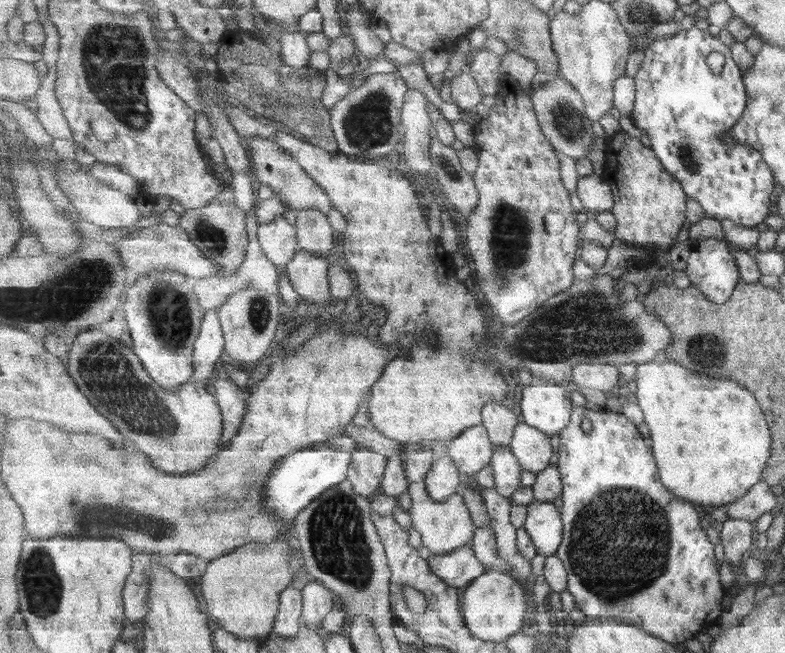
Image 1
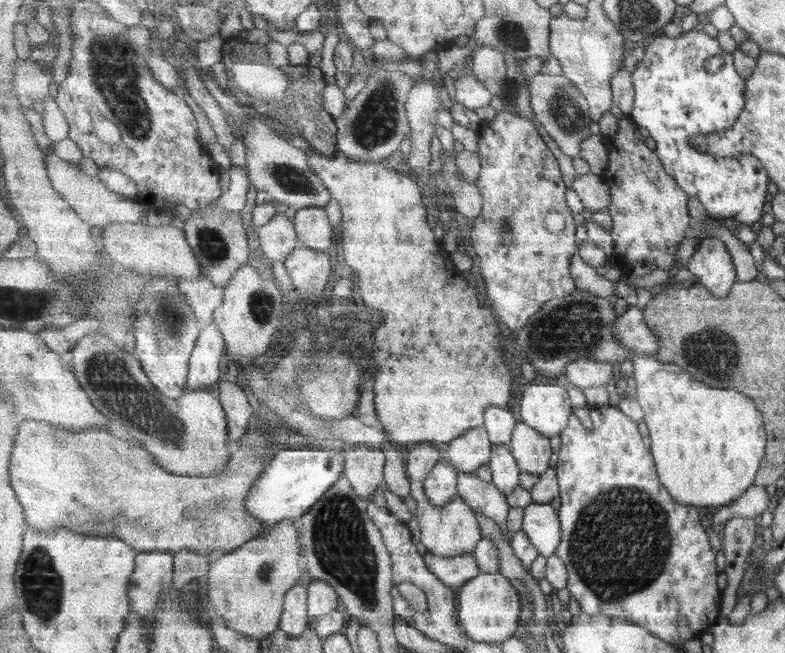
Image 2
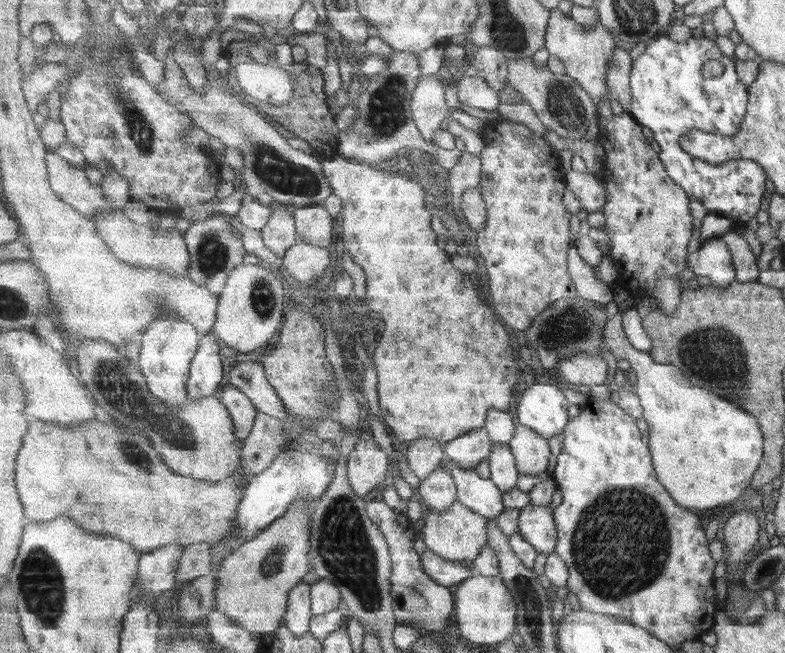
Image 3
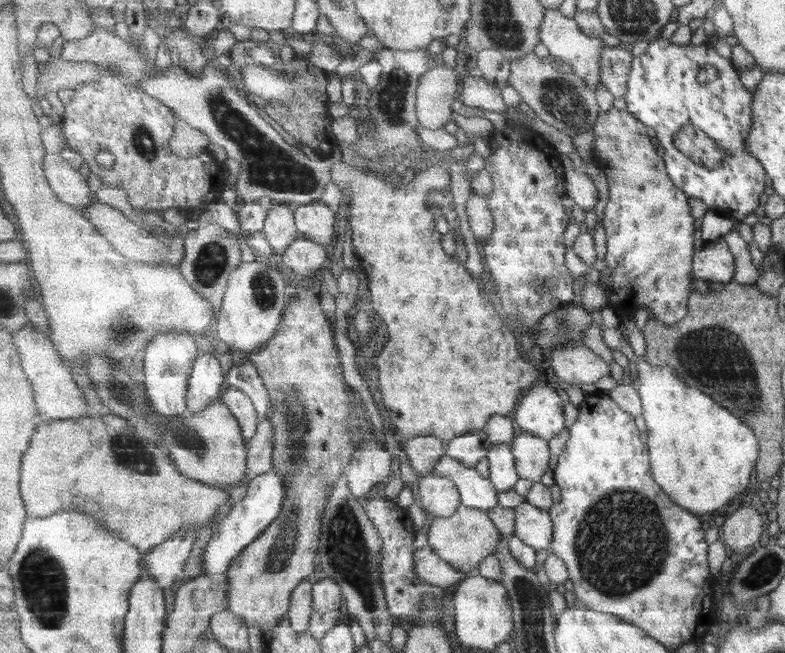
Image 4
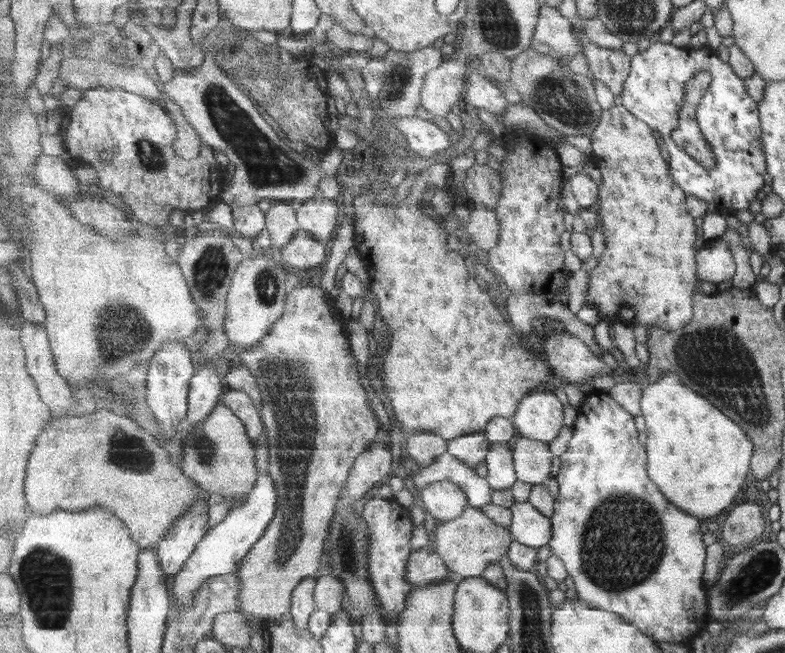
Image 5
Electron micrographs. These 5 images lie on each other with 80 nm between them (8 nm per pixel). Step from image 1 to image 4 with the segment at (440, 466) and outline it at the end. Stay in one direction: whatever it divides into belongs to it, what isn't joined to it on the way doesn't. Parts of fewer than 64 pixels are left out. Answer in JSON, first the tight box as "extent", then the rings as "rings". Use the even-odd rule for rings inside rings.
{"extent":[415,474,462,519],"rings":[[[431,474],[421,478],[415,489],[422,507],[434,517],[449,519],[462,503],[457,486],[448,477]]]}

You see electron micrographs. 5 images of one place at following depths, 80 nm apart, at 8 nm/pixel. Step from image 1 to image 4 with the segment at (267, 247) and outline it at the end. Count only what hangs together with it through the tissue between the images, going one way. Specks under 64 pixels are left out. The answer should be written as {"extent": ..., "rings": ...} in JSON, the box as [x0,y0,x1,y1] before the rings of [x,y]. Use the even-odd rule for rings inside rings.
{"extent":[263,204,301,257],"rings":[[[274,204],[268,212],[263,230],[268,246],[281,257],[294,240],[301,237],[294,212],[287,204]]]}

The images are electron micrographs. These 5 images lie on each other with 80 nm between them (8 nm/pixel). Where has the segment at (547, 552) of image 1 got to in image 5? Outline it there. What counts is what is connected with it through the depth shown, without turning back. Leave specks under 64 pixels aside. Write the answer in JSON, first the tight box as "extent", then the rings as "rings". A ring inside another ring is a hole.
{"extent":[510,502,552,549],"rings":[[[518,502],[510,510],[513,524],[510,532],[513,540],[535,549],[552,542],[552,520],[530,502]]]}

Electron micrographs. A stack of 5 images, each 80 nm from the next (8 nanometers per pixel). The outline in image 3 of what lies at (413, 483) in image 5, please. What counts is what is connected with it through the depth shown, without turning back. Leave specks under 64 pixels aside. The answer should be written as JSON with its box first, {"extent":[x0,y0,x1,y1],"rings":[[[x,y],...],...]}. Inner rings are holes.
{"extent":[447,462,505,519],"rings":[[[454,462],[447,466],[457,484],[458,501],[477,514],[488,519],[495,519],[505,512],[503,492],[490,479],[481,478],[474,469],[463,470]]]}

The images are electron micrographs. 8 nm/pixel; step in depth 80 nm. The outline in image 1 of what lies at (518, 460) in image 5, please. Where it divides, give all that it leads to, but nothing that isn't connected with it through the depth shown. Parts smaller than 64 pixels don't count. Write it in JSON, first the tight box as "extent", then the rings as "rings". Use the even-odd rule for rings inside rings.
{"extent":[509,421,553,474],"rings":[[[525,421],[515,427],[509,448],[525,471],[539,474],[550,466],[553,456],[551,437]]]}

